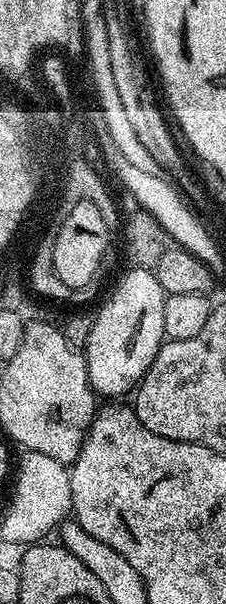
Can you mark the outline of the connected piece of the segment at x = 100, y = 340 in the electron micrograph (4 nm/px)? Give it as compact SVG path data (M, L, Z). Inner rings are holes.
M130 268L130 271L118 282L118 287L110 294L110 299L93 315L92 332L84 347L86 367L90 377L90 387L95 395L106 397L106 400L118 400L121 394L129 395L141 382L148 368L156 360L166 333L164 332L164 300L166 294L160 288L158 277L149 270Z

